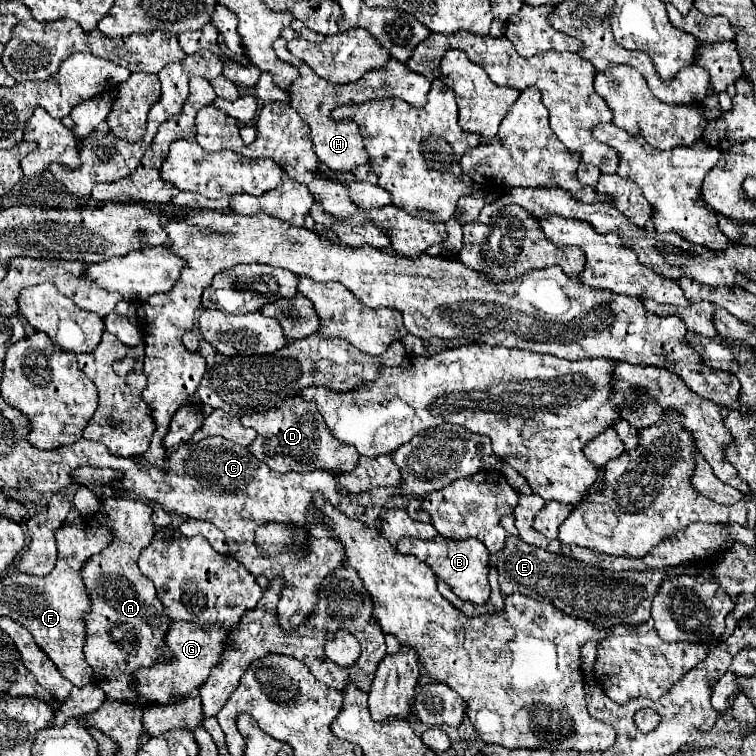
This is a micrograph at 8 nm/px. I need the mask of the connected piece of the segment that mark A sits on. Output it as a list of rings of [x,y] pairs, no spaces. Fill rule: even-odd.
[[[109,497],[101,501],[101,513],[107,513],[107,525],[111,527],[111,541],[81,569],[81,579],[91,601],[91,609],[83,617],[85,659],[93,669],[95,683],[105,691],[107,699],[123,703],[139,703],[137,693],[129,685],[129,677],[135,669],[147,667],[159,659],[163,633],[167,633],[167,625],[171,625],[153,583],[143,577],[137,567],[139,553],[151,543],[155,533],[151,511],[153,509],[139,499]]]

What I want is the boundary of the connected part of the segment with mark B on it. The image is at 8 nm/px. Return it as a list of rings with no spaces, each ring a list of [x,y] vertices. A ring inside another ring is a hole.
[[[437,535],[431,541],[409,537],[409,539],[403,539],[397,545],[397,551],[405,553],[405,555],[415,555],[423,563],[427,563],[435,571],[435,575],[439,579],[443,579],[455,591],[455,595],[459,599],[471,601],[471,603],[477,603],[477,605],[487,603],[487,597],[489,597],[489,581],[487,581],[489,551],[487,551],[487,547],[481,541],[475,541],[475,539],[453,541],[453,539],[441,537],[441,535]],[[475,581],[477,581],[477,589],[473,589]]]

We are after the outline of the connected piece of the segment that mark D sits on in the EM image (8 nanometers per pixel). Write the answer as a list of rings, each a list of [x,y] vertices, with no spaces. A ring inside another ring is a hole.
[[[291,397],[291,401],[285,401],[283,405],[269,409],[267,413],[243,415],[241,425],[253,427],[257,431],[257,439],[249,445],[251,453],[255,453],[255,457],[261,457],[263,463],[267,463],[273,471],[281,475],[307,473],[315,469],[345,473],[355,469],[359,459],[359,453],[351,449],[351,445],[335,441],[327,425],[323,425],[323,417],[315,409],[315,405],[307,405],[307,401],[303,401],[301,397]]]

